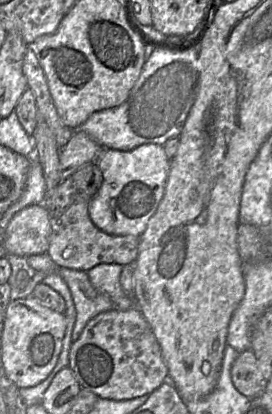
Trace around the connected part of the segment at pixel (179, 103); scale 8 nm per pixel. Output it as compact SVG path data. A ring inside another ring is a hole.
M165 49L152 50L127 100L120 106L93 113L79 129L73 130L83 131L103 148L121 151L130 151L149 143L164 145L168 139L179 137L198 94L200 73L198 55L199 49L181 53Z

